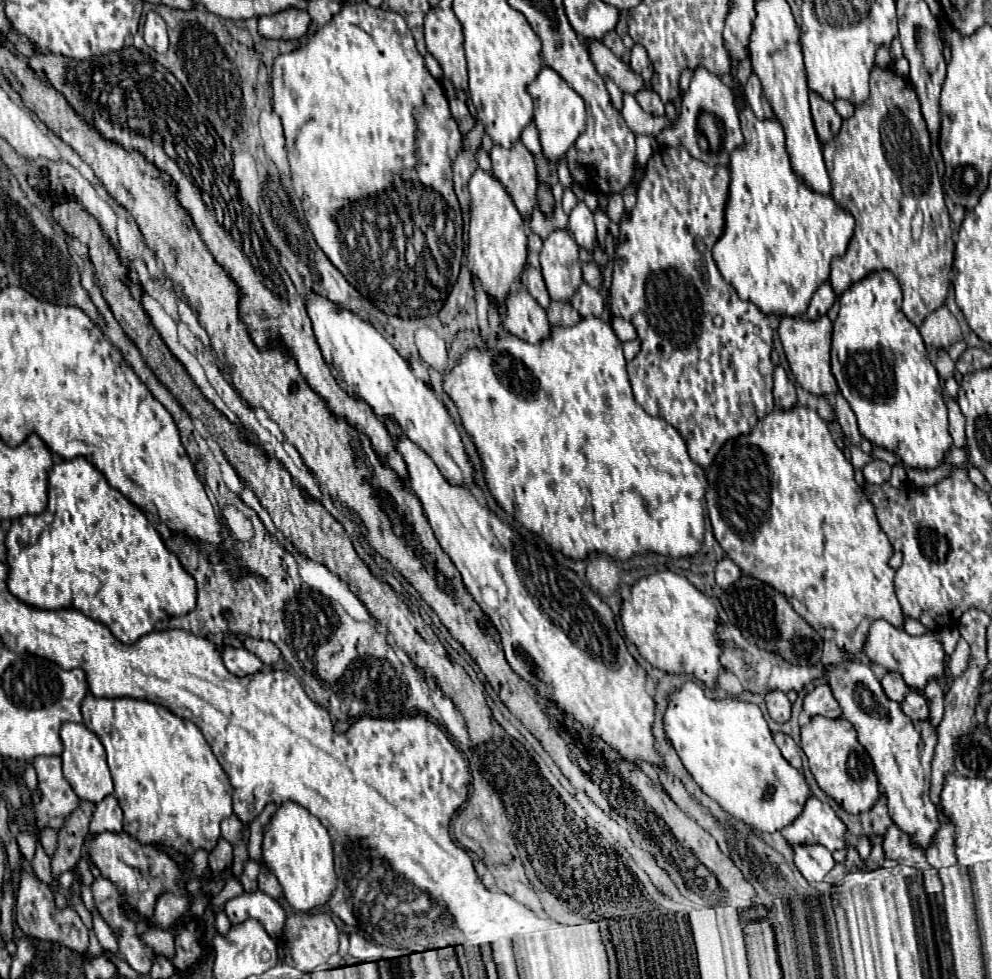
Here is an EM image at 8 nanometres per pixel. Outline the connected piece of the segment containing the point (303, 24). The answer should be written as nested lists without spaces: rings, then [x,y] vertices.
[[[285,9],[275,15],[259,17],[259,33],[265,39],[299,39],[309,29],[309,13],[299,9]]]

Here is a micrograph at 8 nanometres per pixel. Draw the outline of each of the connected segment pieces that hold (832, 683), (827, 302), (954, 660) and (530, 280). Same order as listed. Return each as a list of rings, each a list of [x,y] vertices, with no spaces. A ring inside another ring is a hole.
[[[843,659],[841,663],[825,665],[825,677],[845,719],[853,723],[859,743],[873,759],[879,785],[889,799],[891,819],[899,829],[911,835],[915,845],[925,849],[929,839],[933,839],[933,831],[937,831],[937,811],[929,799],[937,729],[929,721],[913,723],[913,719],[901,711],[901,705],[883,693],[873,669],[861,661]]]
[[[823,283],[823,285],[815,291],[815,295],[813,295],[811,303],[809,303],[809,309],[807,309],[807,315],[805,315],[805,317],[807,317],[809,321],[815,321],[815,319],[827,315],[829,307],[833,305],[833,301],[835,301],[833,289],[829,287],[829,283]]]
[[[959,639],[953,655],[949,657],[949,669],[951,669],[951,675],[953,677],[959,677],[965,673],[965,669],[969,667],[969,661],[971,661],[971,649],[969,649],[969,643],[965,643],[965,639]]]
[[[527,269],[527,291],[543,309],[549,307],[547,287],[545,287],[545,281],[543,281],[539,269]]]

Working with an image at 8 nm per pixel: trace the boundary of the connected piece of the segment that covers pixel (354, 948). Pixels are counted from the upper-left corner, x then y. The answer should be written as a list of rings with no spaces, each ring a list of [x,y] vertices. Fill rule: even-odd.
[[[351,933],[349,935],[349,941],[351,941],[351,947],[349,947],[349,953],[361,961],[379,961],[381,955],[383,955],[383,947],[381,945],[375,945],[371,941],[367,941],[365,937],[359,933]]]

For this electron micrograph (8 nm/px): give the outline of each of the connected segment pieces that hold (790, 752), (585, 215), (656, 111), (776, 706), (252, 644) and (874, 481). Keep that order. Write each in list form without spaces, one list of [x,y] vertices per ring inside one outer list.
[[[775,733],[773,737],[775,737],[775,743],[777,743],[777,747],[781,749],[783,757],[785,757],[793,767],[801,769],[801,753],[799,753],[797,743],[795,743],[789,735],[785,735],[785,733]]]
[[[573,181],[573,187],[571,189],[575,191],[575,195],[581,201],[579,201],[579,205],[569,215],[569,231],[573,233],[573,239],[577,241],[579,247],[583,247],[589,253],[593,253],[593,249],[595,249],[595,223],[593,223],[593,213],[583,203],[583,193],[585,191],[579,187],[579,183]]]
[[[643,87],[641,91],[635,93],[635,99],[637,99],[637,103],[643,107],[643,111],[653,113],[653,115],[665,115],[665,111],[663,111],[663,101],[659,99],[659,95],[657,95],[653,89]]]
[[[769,691],[765,695],[765,703],[767,703],[767,709],[769,709],[769,715],[773,721],[777,723],[785,723],[789,721],[791,717],[791,701],[787,699],[787,695],[783,691]]]
[[[245,637],[243,645],[245,645],[247,651],[255,653],[263,661],[263,665],[275,665],[279,661],[279,657],[281,657],[279,647],[275,643],[271,643],[271,641],[261,641],[261,639]]]
[[[873,459],[863,467],[863,477],[871,485],[883,485],[891,477],[891,465],[881,459]]]

